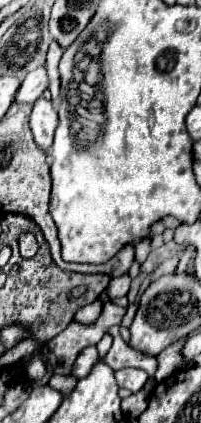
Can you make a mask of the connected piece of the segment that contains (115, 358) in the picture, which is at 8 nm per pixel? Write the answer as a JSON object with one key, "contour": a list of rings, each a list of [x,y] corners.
{"contour":[[[111,327],[109,331],[113,335],[113,345],[109,349],[109,353],[101,359],[103,363],[107,363],[111,369],[121,369],[121,367],[139,367],[143,371],[147,371],[147,375],[153,375],[157,369],[157,359],[155,357],[147,357],[137,353],[135,349],[131,349],[123,337],[119,335],[119,331],[115,327]]]}

